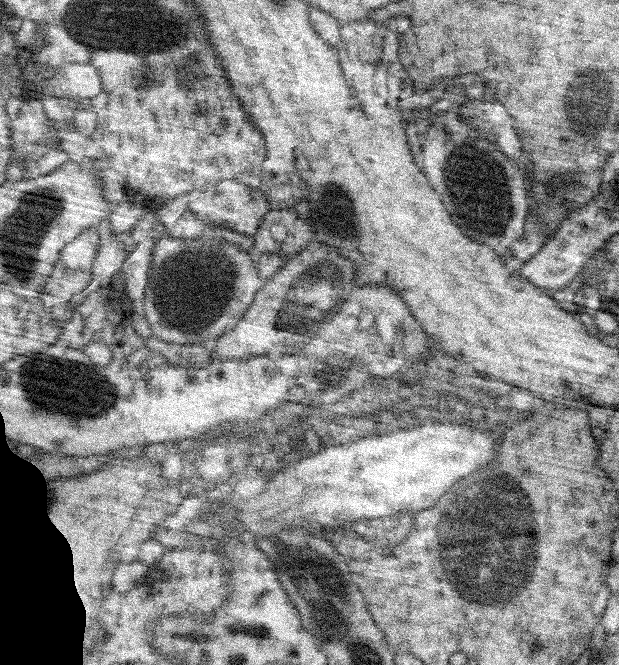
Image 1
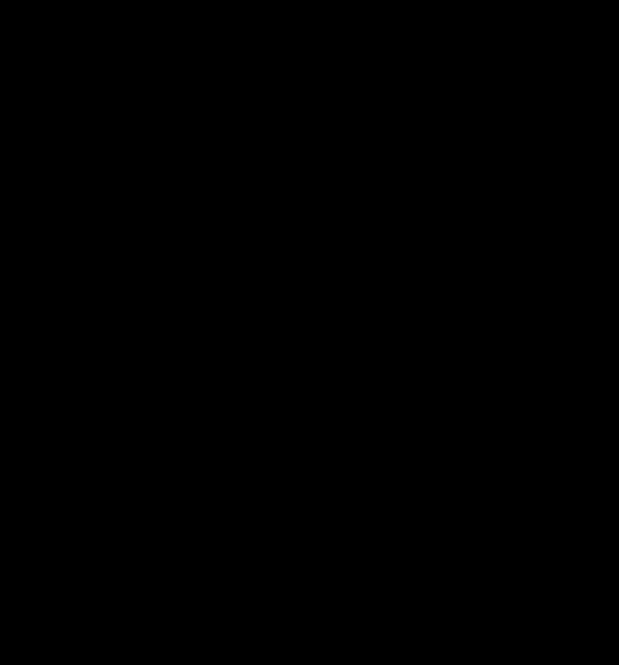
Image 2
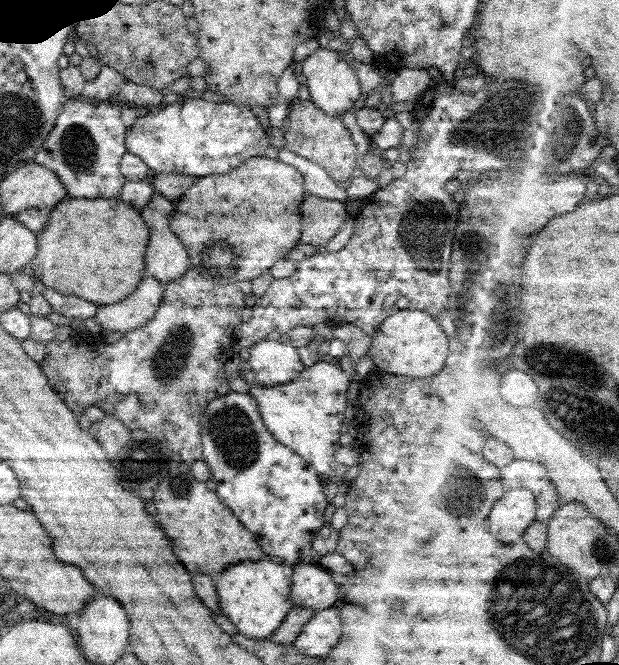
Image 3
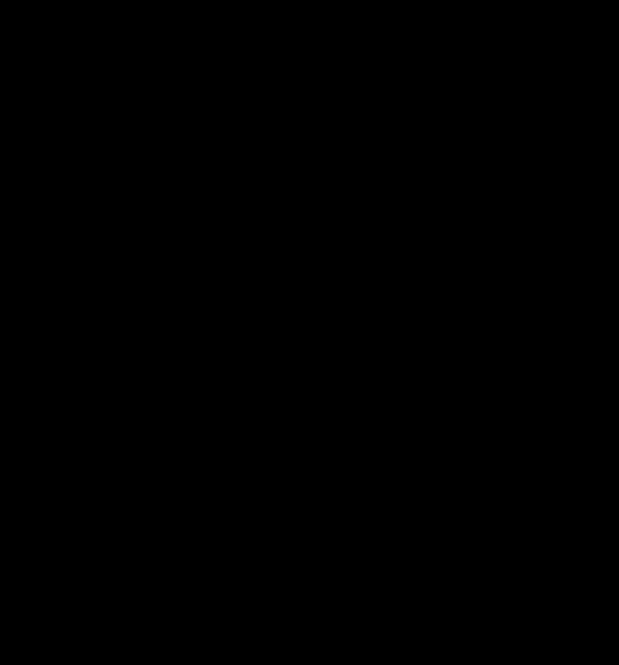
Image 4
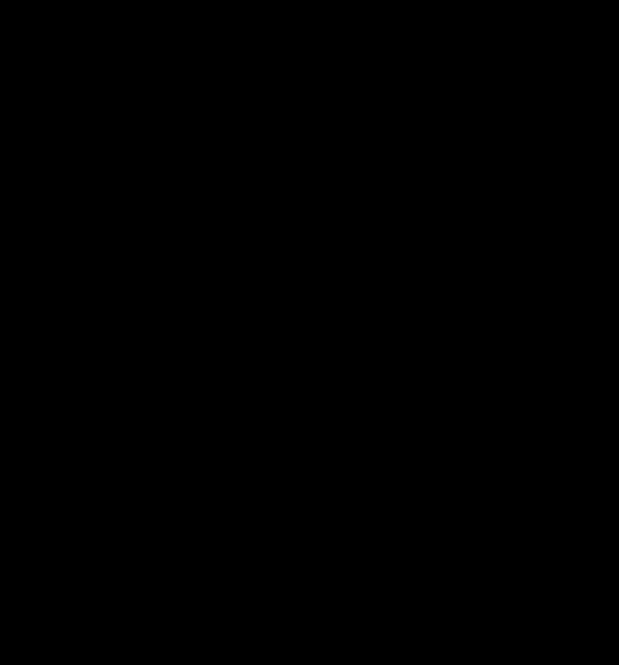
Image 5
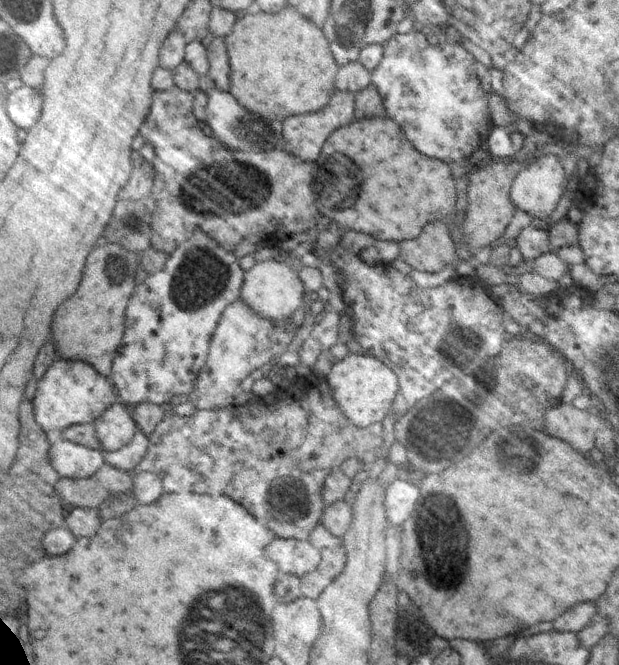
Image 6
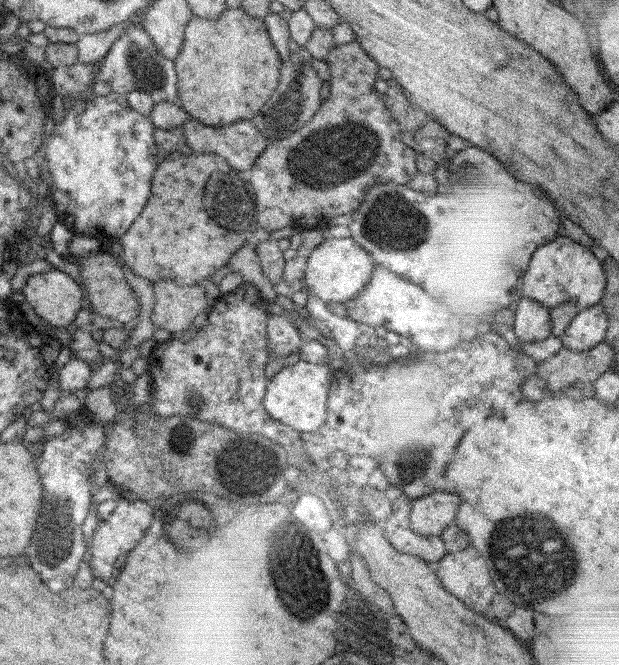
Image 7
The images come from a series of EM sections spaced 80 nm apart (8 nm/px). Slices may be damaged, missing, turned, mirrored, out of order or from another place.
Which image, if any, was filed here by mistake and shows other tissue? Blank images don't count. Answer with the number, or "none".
1

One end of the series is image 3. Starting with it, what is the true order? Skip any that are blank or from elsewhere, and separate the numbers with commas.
3, 6, 7

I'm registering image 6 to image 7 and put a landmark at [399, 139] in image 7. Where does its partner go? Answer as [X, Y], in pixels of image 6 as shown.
[158, 204]

